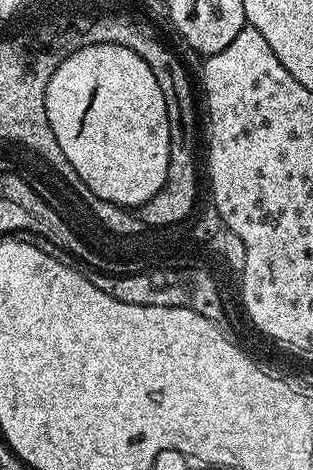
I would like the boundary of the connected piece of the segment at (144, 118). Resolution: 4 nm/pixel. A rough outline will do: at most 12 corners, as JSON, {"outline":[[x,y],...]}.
{"outline":[[117,44],[47,77],[66,162],[106,202],[162,190],[166,98]]}

